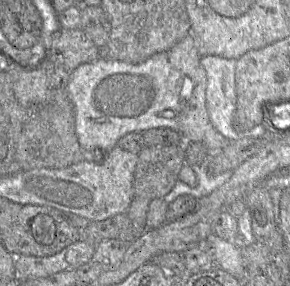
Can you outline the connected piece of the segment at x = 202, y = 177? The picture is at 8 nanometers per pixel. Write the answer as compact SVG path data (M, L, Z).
M207 159L204 163L197 163L191 167L196 174L197 184L190 186L178 179L173 189L163 198L168 204L181 195L192 195L197 199L206 197L227 182L233 172L213 173L207 167Z

